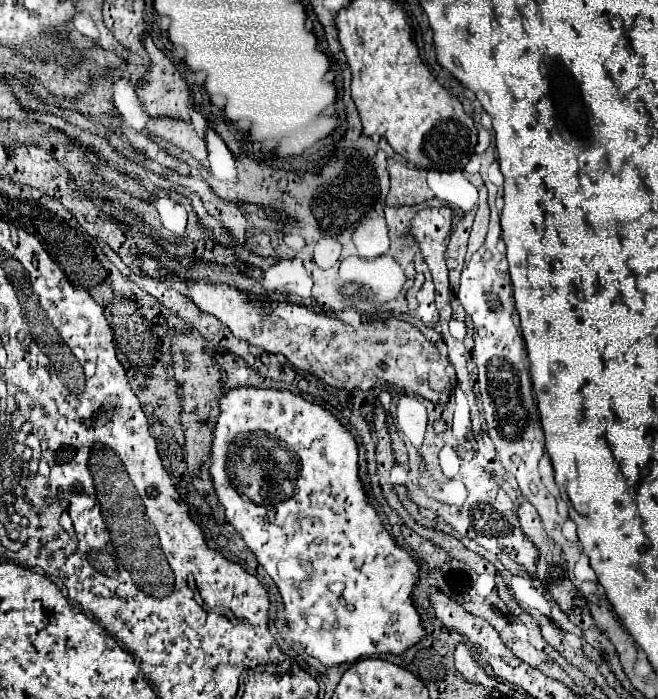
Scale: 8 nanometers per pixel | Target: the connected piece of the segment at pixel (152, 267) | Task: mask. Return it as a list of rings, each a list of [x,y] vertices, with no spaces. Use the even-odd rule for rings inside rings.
[[[142,258],[142,270],[152,276],[152,278],[162,278],[162,272],[160,272],[160,264],[152,258]]]

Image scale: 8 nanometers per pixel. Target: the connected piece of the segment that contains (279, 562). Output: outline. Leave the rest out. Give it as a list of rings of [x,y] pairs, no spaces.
[[[234,388],[234,390],[230,390],[222,398],[222,404],[220,404],[218,428],[214,430],[210,474],[212,474],[212,480],[214,480],[214,488],[216,488],[218,500],[224,506],[224,514],[226,514],[228,522],[242,534],[246,546],[256,554],[258,562],[266,568],[266,572],[276,582],[276,586],[278,586],[278,590],[282,594],[284,610],[286,610],[285,621],[281,623],[279,621],[272,621],[270,632],[279,646],[280,640],[290,640],[292,648],[298,654],[306,656],[304,660],[311,668],[308,671],[309,674],[310,670],[316,670],[317,673],[320,672],[322,666],[336,666],[336,664],[342,664],[342,662],[352,664],[352,662],[358,660],[358,654],[362,654],[362,656],[374,656],[374,654],[382,654],[382,652],[402,654],[406,648],[410,648],[412,644],[416,644],[424,636],[424,628],[422,628],[420,616],[414,610],[412,600],[410,600],[414,582],[418,578],[416,576],[418,566],[410,558],[408,552],[404,552],[402,548],[396,546],[392,536],[382,526],[380,516],[376,514],[372,504],[366,500],[362,482],[358,478],[358,448],[356,448],[356,442],[354,442],[352,434],[328,410],[324,410],[322,406],[312,404],[312,402],[300,398],[300,396],[294,396],[288,390],[286,392],[260,390],[260,388]]]

